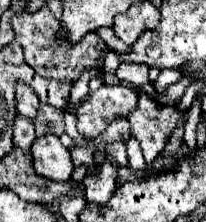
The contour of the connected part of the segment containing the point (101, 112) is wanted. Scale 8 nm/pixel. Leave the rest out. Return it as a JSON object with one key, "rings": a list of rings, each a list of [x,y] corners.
{"rings":[[[122,84],[102,86],[92,92],[86,100],[76,106],[78,116],[78,132],[84,138],[100,136],[114,120],[128,118],[132,110],[138,106],[138,96],[128,94],[128,88]]]}

